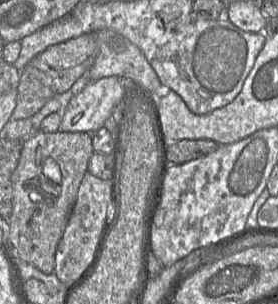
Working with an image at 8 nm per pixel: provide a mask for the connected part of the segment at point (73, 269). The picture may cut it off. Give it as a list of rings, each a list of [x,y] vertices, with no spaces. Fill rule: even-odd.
[[[86,172],[76,202],[55,252],[55,275],[67,286],[80,280],[93,265],[102,233],[110,219],[113,181],[105,181]]]

